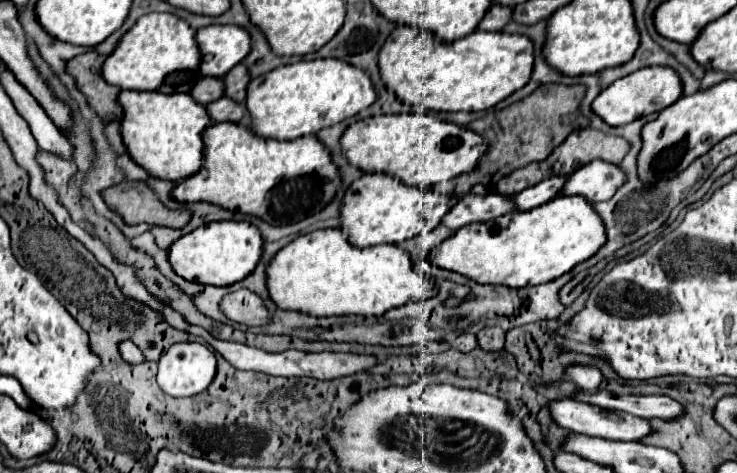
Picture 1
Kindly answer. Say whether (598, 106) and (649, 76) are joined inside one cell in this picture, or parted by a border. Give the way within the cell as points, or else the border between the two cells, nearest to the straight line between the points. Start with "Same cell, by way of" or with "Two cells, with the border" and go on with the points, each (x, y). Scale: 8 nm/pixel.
Same cell, by way of (613, 95)

